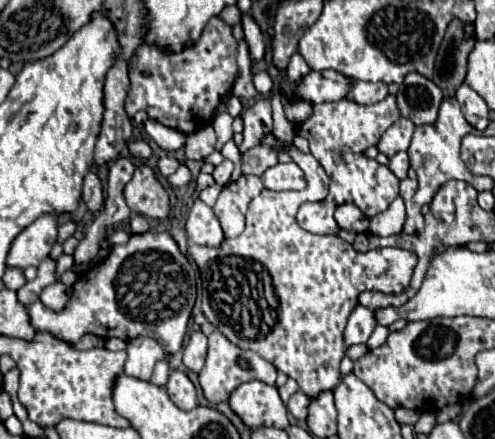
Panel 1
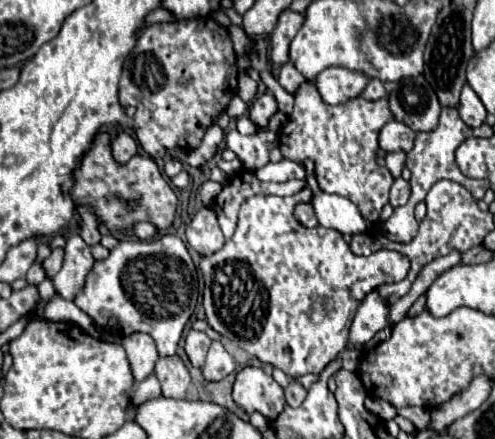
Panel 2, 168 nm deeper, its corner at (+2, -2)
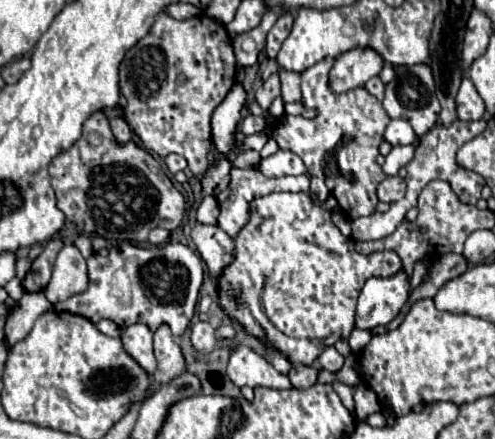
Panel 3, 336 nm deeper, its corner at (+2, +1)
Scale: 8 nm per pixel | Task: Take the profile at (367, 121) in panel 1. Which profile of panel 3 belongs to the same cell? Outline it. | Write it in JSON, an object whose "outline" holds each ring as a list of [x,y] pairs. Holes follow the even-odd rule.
{"outline":[[[325,57],[317,65],[301,73],[301,103],[315,107],[319,115],[315,119],[303,119],[285,115],[273,129],[273,139],[281,149],[297,153],[309,175],[321,177],[339,207],[349,219],[371,215],[377,205],[375,189],[385,179],[383,169],[377,165],[379,145],[383,143],[383,131],[391,121],[379,99],[375,99],[365,87],[357,87],[345,93],[335,93],[329,87],[329,71],[335,57]]]}

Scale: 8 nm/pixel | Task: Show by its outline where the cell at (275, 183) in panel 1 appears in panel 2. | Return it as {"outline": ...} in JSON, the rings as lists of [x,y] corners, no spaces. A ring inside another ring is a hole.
{"outline":[[[281,160],[277,164],[269,162],[267,166],[259,168],[257,178],[261,182],[289,182],[289,180],[305,180],[305,170],[299,162],[291,160]]]}

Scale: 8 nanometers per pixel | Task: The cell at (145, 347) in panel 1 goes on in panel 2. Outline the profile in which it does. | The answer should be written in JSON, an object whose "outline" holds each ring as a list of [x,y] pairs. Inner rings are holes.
{"outline":[[[131,334],[123,338],[121,346],[127,352],[135,382],[145,380],[155,370],[155,362],[159,360],[153,338],[149,334]]]}

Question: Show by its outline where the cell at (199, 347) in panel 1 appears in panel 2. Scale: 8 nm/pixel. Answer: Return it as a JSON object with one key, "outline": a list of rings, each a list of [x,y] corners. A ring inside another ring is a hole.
{"outline":[[[191,330],[187,334],[187,340],[185,340],[185,352],[191,360],[191,364],[195,368],[201,368],[205,364],[205,354],[209,350],[209,344],[211,340],[207,338],[205,332],[197,332],[197,330]]]}

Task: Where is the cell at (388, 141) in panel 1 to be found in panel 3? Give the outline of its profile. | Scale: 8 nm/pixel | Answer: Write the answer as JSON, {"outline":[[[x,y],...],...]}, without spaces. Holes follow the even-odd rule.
{"outline":[[[393,119],[385,129],[385,141],[391,145],[411,145],[415,143],[413,127],[405,119]]]}

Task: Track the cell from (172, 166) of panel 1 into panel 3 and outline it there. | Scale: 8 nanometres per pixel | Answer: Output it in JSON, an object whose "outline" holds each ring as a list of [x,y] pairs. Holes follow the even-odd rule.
{"outline":[[[173,153],[165,157],[165,165],[167,165],[167,169],[169,169],[171,173],[177,173],[177,171],[187,169],[187,161],[185,161],[181,155],[173,155]]]}

